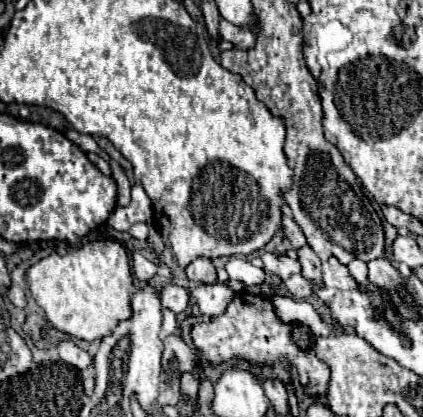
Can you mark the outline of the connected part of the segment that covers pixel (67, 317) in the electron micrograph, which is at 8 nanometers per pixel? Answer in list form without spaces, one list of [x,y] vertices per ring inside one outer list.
[[[95,240],[65,256],[51,254],[27,270],[27,284],[51,326],[79,340],[101,340],[133,314],[131,294],[135,286],[129,256],[117,240]]]

